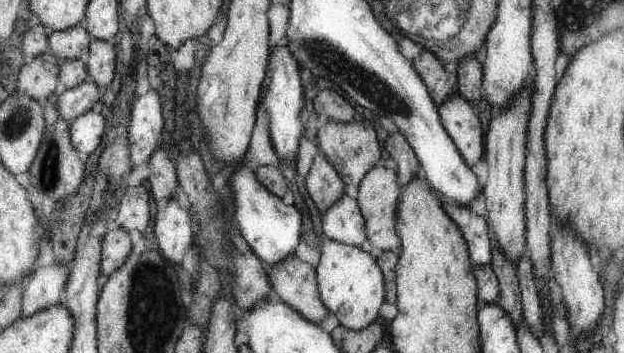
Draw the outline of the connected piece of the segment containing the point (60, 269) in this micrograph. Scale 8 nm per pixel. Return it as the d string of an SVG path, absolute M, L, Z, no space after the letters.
M66 263L50 266L39 265L30 281L25 282L22 318L37 314L40 310L54 307L62 301L62 292L69 280L70 269Z

